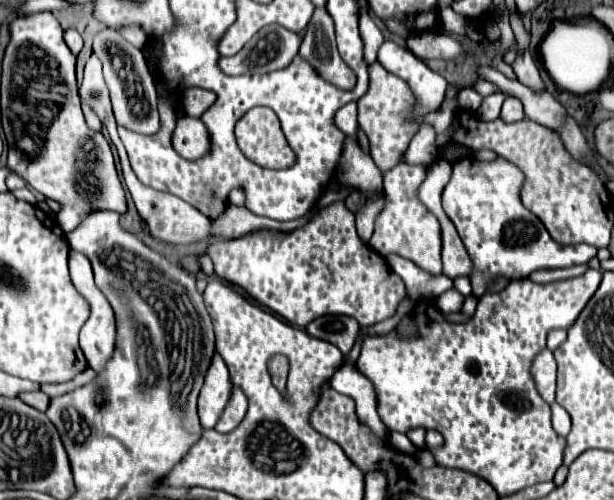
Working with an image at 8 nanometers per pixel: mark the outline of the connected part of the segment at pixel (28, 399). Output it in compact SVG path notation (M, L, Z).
M31 391L31 393L19 393L19 399L27 405L35 407L37 411L45 411L49 405L49 397L43 391Z

